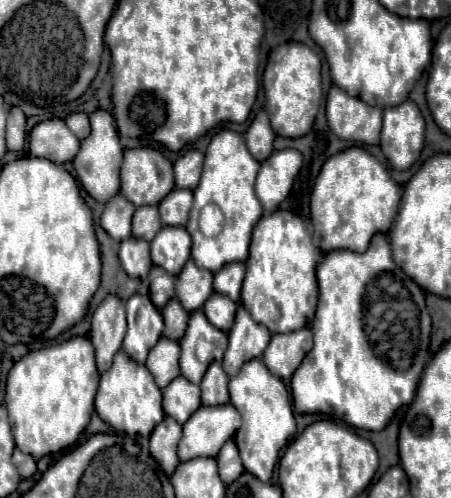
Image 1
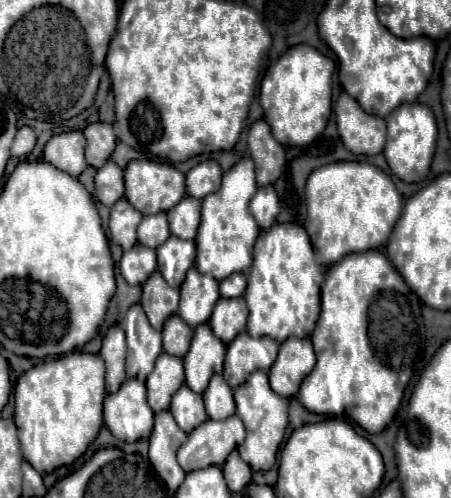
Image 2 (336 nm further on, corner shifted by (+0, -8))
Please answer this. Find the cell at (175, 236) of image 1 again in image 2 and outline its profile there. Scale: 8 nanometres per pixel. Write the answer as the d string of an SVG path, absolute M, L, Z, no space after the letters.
M170 236L158 250L158 270L172 288L180 288L184 276L196 260L196 244Z

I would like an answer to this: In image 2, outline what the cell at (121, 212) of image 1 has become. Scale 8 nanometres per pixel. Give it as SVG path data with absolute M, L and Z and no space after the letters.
M120 198L110 214L110 234L116 244L120 244L124 250L132 248L136 244L136 228L142 220L142 214L136 212L126 198Z

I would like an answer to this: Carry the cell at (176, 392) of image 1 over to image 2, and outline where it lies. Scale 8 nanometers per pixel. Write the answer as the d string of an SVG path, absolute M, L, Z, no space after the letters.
M186 384L172 398L170 412L176 420L176 424L180 424L180 428L184 428L184 432L192 432L192 428L196 428L204 420L208 420L204 402L202 402L202 394L192 392Z

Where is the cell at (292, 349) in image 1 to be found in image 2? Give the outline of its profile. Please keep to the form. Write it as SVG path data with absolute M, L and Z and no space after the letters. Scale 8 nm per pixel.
M288 338L282 342L276 364L268 372L272 390L284 398L294 398L314 364L316 358L310 338Z

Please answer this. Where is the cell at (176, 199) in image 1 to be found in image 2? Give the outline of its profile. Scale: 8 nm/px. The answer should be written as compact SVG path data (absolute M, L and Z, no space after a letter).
M184 196L180 204L168 210L168 222L170 222L170 232L174 236L180 236L182 240L194 240L200 226L200 200Z

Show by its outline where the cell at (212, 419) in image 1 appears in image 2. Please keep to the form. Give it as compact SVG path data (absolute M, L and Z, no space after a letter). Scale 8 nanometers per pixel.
M234 414L226 420L206 420L200 428L188 434L188 440L178 448L178 462L184 472L200 470L212 464L222 466L232 450L246 438L242 420Z

